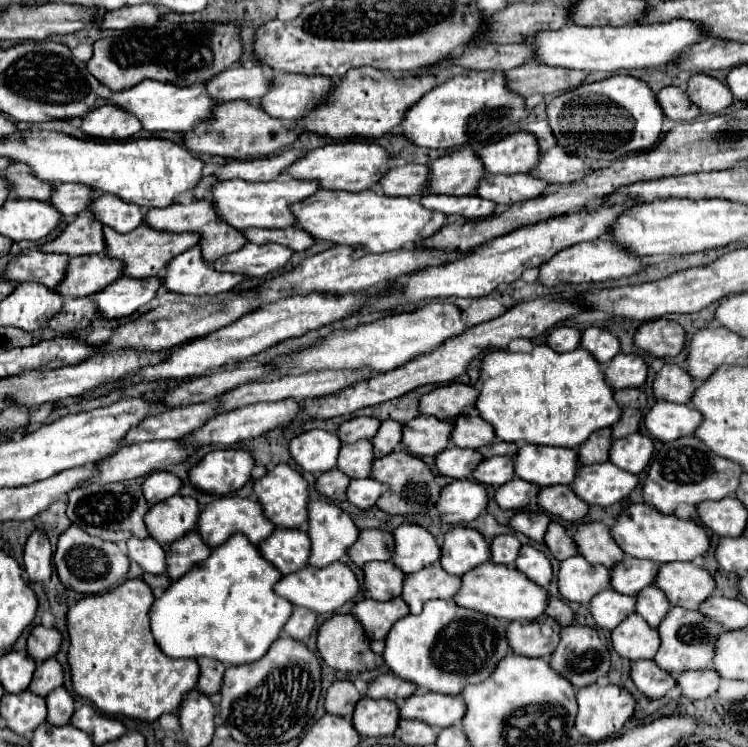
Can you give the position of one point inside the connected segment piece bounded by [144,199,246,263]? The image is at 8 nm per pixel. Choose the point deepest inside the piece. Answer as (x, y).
(217, 239)

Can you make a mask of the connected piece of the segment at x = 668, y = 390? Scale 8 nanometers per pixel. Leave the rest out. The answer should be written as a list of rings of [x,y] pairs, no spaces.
[[[674,363],[664,365],[664,369],[654,379],[654,395],[658,399],[688,403],[696,391],[696,383],[690,373]]]

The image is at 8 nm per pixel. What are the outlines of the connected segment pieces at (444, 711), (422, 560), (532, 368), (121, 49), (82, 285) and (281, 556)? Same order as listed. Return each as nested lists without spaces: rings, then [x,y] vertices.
[[[420,691],[400,703],[404,719],[420,719],[430,727],[444,729],[456,725],[466,715],[466,703],[462,695],[440,695],[432,691]]]
[[[404,523],[394,531],[394,537],[396,537],[396,549],[392,561],[406,575],[436,563],[442,555],[436,537],[420,525]]]
[[[536,345],[532,353],[492,351],[482,363],[480,381],[482,387],[476,409],[494,425],[496,437],[502,441],[578,449],[590,433],[612,427],[622,415],[622,409],[614,401],[614,389],[606,383],[600,363],[582,347],[576,347],[572,353],[556,353],[546,345]]]
[[[160,23],[152,29],[128,29],[122,35],[98,39],[86,69],[110,91],[124,91],[144,79],[172,83],[176,87],[200,85],[204,79],[238,63],[242,43],[234,25],[220,23]]]
[[[84,255],[68,259],[66,275],[56,287],[56,293],[70,297],[86,297],[102,291],[108,283],[120,277],[120,263],[104,259],[104,255]]]
[[[276,529],[264,543],[258,545],[264,559],[280,569],[282,575],[300,571],[308,565],[310,537],[300,529]]]

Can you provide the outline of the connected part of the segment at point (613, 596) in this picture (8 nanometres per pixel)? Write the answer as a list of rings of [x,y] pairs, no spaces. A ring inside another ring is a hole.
[[[608,589],[608,591],[602,591],[600,595],[596,595],[596,599],[592,599],[590,611],[600,627],[614,629],[628,615],[636,613],[636,597],[622,595],[618,591]]]

